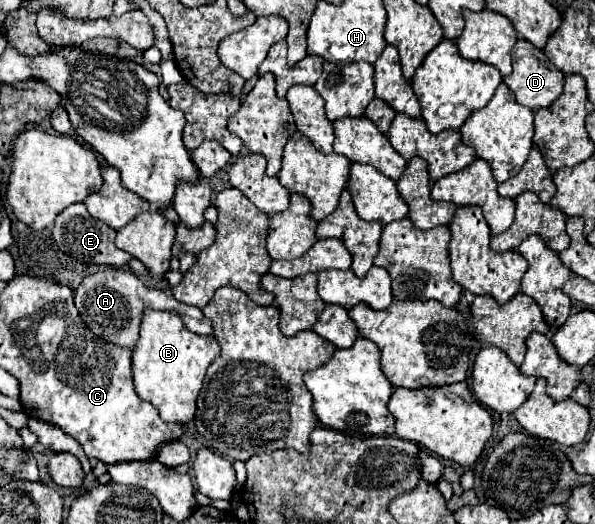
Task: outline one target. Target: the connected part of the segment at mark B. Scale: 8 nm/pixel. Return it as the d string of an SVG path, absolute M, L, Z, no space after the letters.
M145 310L141 316L139 340L135 342L131 364L137 396L159 410L161 420L187 424L197 410L197 392L201 390L207 366L219 356L219 344L211 336L199 336L183 326L177 312Z

